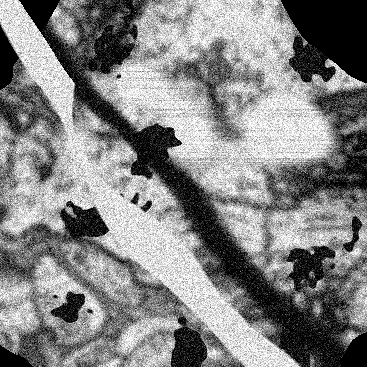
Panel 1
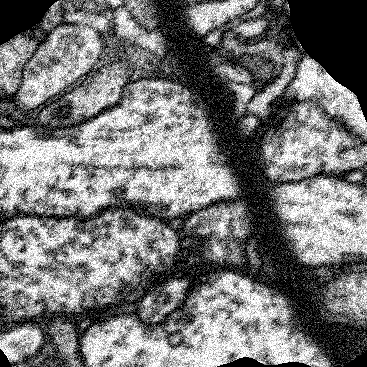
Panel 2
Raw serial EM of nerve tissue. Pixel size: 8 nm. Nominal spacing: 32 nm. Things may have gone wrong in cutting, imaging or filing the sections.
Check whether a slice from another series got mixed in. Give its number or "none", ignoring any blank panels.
none

